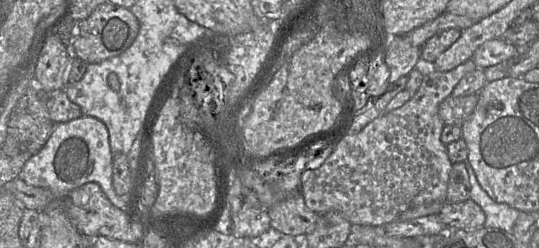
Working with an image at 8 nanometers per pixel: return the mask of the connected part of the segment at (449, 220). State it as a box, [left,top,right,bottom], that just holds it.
[438,199,486,231]

